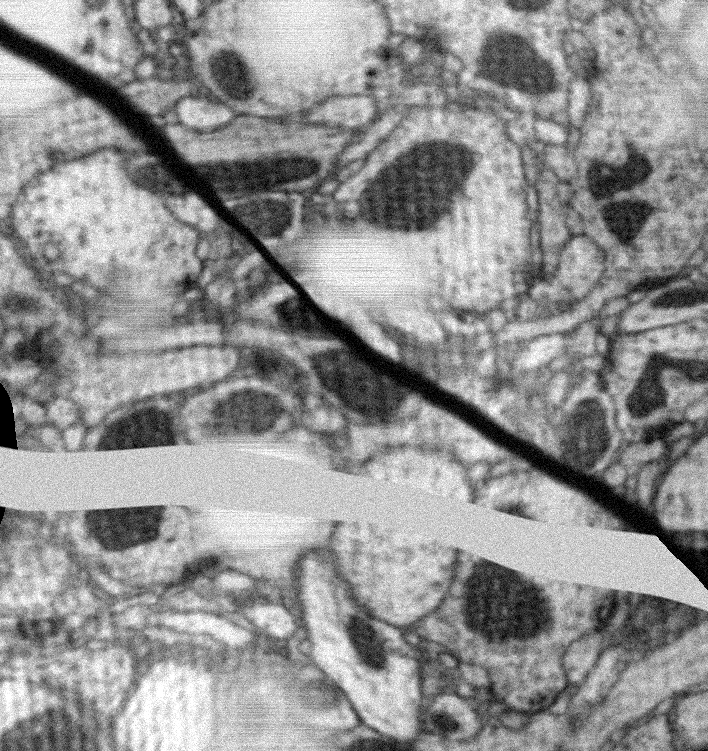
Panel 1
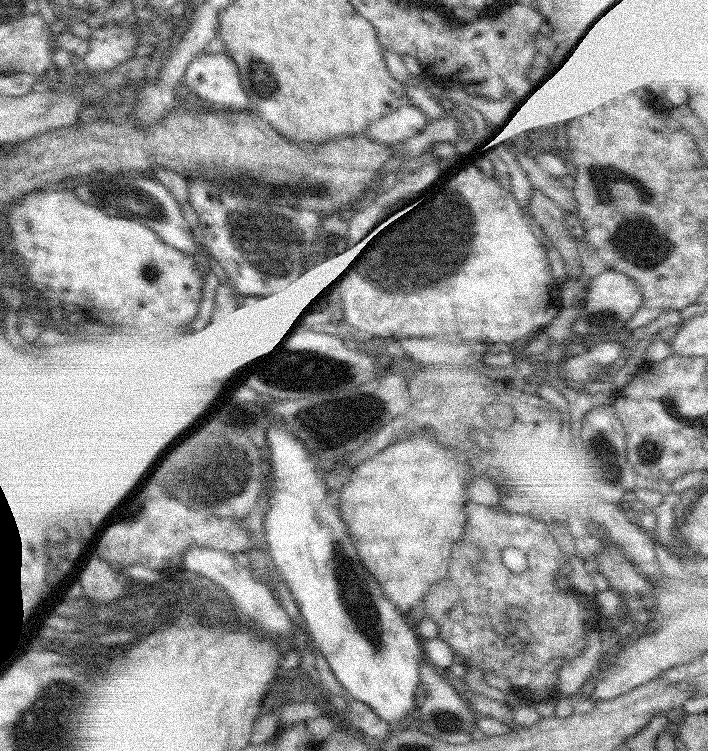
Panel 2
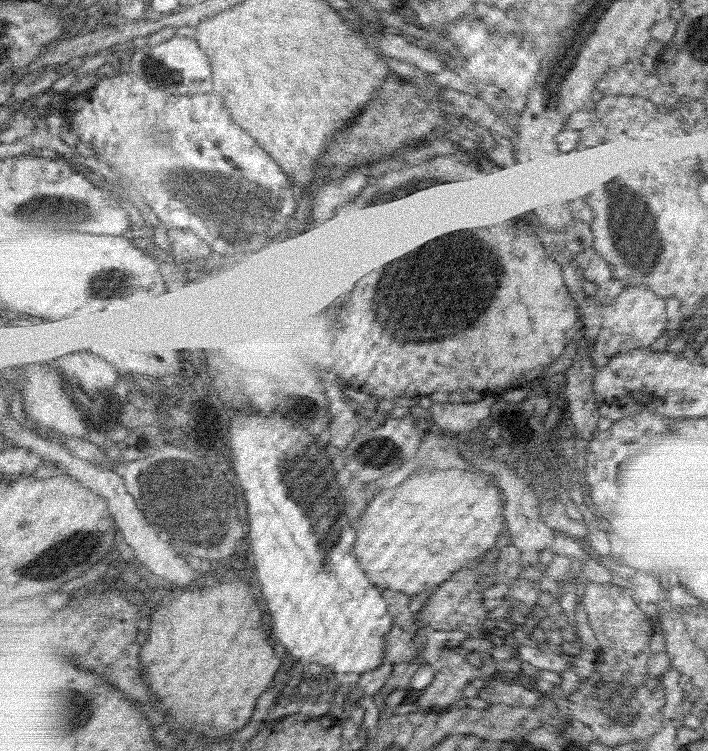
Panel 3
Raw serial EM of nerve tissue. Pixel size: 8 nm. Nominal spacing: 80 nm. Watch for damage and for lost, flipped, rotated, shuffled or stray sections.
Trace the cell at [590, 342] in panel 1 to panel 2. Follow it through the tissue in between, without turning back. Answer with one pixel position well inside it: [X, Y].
[589, 368]

